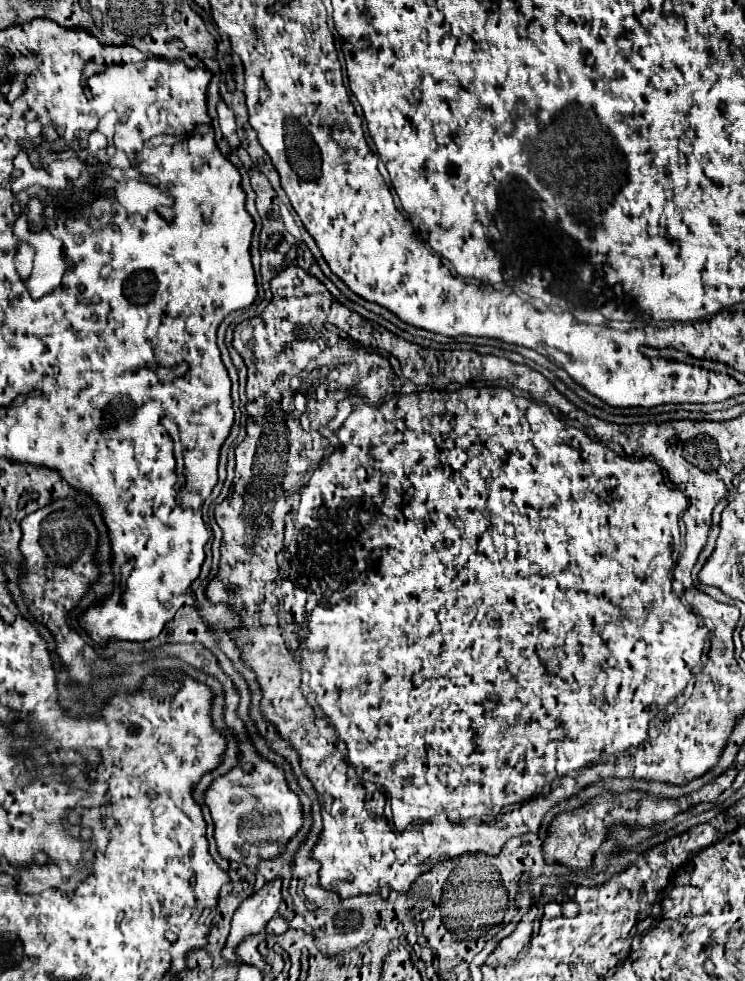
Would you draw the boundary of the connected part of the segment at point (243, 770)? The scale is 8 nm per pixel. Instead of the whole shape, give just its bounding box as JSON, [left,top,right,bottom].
[204,734,302,866]

